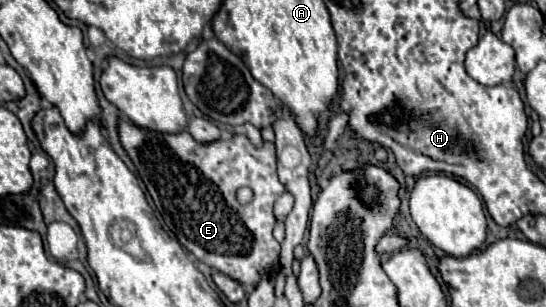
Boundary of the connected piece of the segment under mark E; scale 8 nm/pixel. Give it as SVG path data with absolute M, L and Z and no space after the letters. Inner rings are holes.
M126 120L120 122L118 132L120 132L122 146L126 148L134 166L138 168L140 178L144 180L166 226L174 232L174 236L180 240L180 244L188 252L192 252L206 266L234 278L244 288L252 288L260 282L264 274L272 274L280 270L280 260L278 260L280 244L272 236L272 230L276 224L272 208L274 208L276 198L282 196L286 188L282 186L276 174L274 144L264 142L262 148L254 148L252 142L242 134L234 136L232 140L198 144L188 132L180 132L180 134L150 132ZM240 186L250 186L254 190L254 200L250 204L244 204L244 206L238 204L234 194Z

